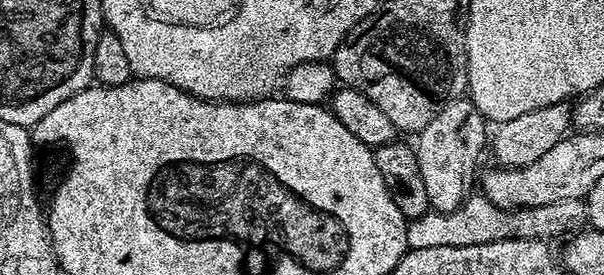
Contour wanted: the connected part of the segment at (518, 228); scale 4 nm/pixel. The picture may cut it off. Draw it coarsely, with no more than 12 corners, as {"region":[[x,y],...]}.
{"region":[[470,194],[408,221],[407,249],[576,233],[584,199],[506,210]]}

